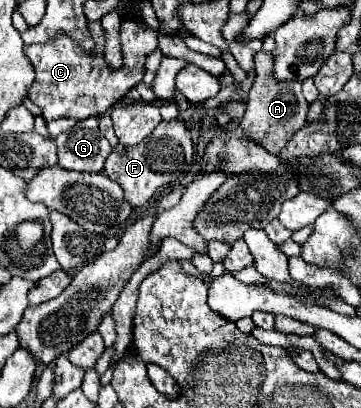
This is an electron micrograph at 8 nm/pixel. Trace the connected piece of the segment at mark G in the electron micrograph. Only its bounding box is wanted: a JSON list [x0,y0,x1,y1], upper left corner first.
[55,116,111,172]

